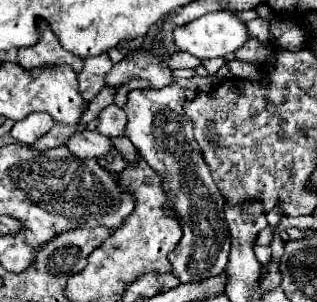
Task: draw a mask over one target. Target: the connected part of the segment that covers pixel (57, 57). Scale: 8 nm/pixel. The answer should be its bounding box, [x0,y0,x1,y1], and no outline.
[18,25,84,73]

